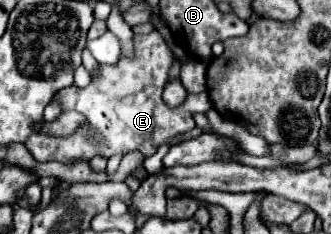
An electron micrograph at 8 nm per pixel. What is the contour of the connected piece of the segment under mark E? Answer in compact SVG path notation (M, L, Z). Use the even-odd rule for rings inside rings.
M153 30L151 34L135 34L135 60L121 58L115 66L101 66L99 74L91 80L89 86L77 88L69 86L57 92L53 99L61 103L62 112L77 110L87 116L87 124L77 129L77 134L67 138L32 134L25 142L26 148L38 162L57 161L71 164L71 160L91 160L97 154L119 154L129 150L139 150L145 156L151 156L167 138L193 130L193 114L207 112L211 101L207 94L187 96L185 102L177 108L169 108L163 102L163 88L169 82L169 70L175 64L175 54L163 40L163 36ZM69 92L75 92L75 106L67 106L65 100L71 98Z

